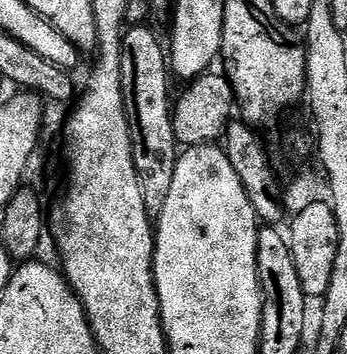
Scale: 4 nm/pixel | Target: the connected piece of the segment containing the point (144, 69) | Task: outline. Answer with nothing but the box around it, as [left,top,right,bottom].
[120,26,179,214]

